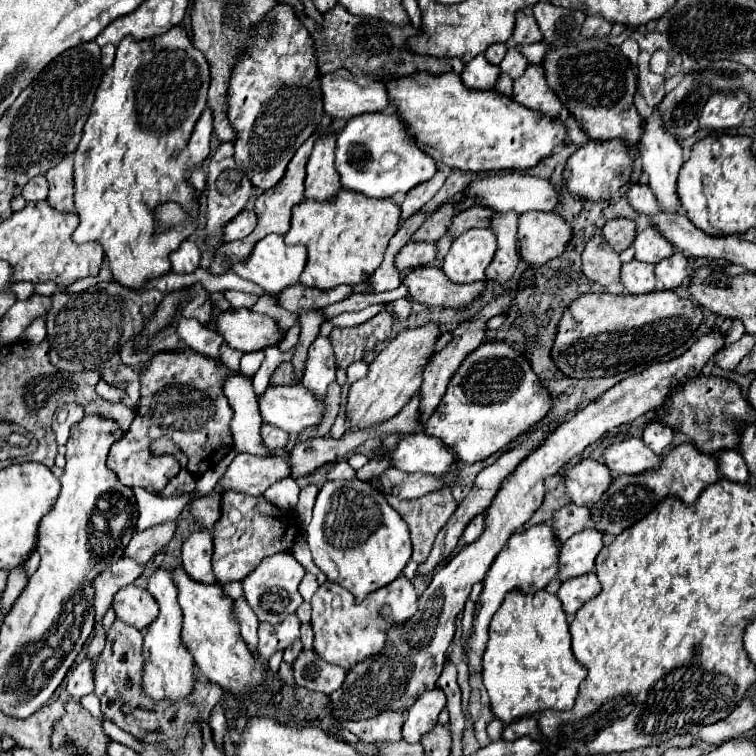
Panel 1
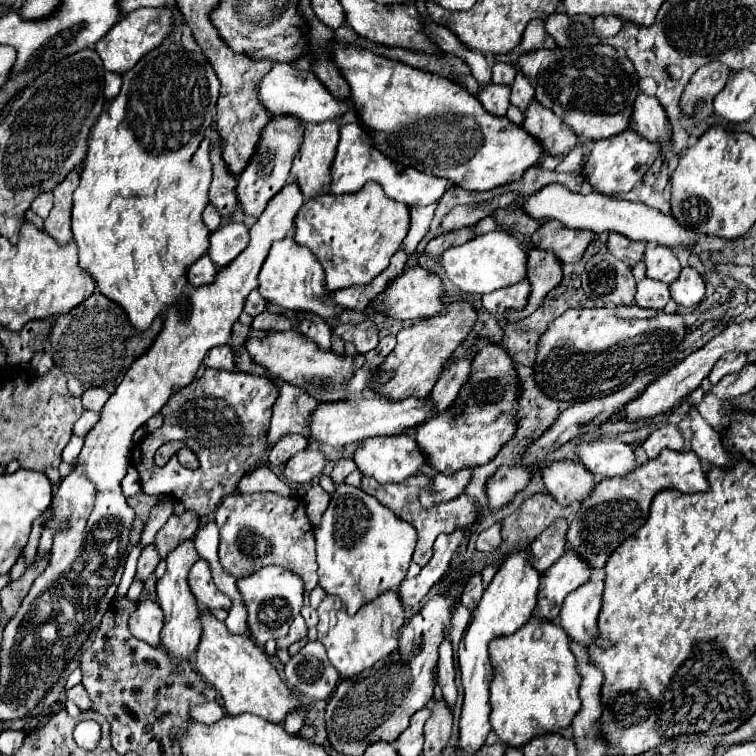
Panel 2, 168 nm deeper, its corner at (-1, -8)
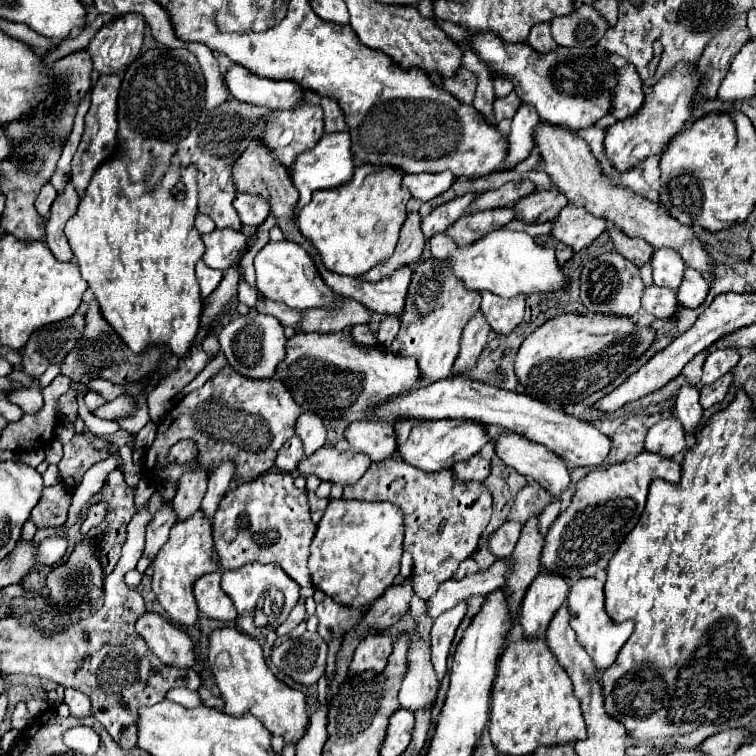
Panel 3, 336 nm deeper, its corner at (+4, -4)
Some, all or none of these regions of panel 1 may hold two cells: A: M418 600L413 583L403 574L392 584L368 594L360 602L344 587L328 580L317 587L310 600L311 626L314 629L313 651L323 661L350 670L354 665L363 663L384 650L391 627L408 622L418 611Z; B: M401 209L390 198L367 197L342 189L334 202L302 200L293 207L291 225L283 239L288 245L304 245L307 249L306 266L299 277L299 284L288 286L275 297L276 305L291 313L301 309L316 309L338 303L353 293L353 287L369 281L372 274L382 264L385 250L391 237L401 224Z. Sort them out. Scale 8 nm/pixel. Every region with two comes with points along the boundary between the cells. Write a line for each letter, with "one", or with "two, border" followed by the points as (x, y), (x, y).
A: one
B: two, border (298, 284), (321, 290), (327, 290), (340, 284), (347, 284), (352, 288)

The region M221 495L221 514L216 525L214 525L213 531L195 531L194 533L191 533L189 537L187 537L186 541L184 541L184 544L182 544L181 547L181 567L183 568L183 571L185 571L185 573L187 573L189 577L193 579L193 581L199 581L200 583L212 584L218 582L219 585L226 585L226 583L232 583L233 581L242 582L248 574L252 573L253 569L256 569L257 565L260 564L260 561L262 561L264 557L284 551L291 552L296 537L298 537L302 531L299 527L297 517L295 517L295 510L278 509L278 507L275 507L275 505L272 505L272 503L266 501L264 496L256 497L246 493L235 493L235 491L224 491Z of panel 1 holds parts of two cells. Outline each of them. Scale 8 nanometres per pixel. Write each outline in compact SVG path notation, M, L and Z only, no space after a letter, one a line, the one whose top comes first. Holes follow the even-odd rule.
M224 491L221 495L221 514L211 531L214 544L212 572L219 585L242 582L264 557L284 551L291 552L296 537L302 531L295 510L278 509L266 501L264 496L256 497L235 491Z
M195 531L187 537L181 547L181 567L193 581L212 584L216 582L212 572L214 544L211 532Z

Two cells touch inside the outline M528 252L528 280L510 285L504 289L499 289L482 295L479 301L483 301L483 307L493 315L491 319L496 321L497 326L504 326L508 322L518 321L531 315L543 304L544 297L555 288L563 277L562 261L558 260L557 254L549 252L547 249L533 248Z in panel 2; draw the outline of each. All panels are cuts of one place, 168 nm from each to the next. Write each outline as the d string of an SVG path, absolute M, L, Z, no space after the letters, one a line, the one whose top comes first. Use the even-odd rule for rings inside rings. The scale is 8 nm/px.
M533 248L528 252L528 283L531 284L529 300L521 311L506 314L508 322L518 321L531 315L543 304L544 297L555 288L563 277L562 261L547 249Z
M528 280L510 285L482 295L479 301L483 301L483 307L493 315L491 319L496 321L497 326L504 326L508 323L506 314L512 311L521 311L526 307L531 292L531 284Z

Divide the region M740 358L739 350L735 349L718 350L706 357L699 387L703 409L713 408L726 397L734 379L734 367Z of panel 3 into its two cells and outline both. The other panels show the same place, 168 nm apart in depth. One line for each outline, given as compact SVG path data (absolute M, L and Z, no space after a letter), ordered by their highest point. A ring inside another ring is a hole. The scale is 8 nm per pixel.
M724 349L710 353L704 361L700 386L712 385L725 373L733 372L740 358L739 350L735 349Z
M733 372L725 373L712 385L703 385L699 387L699 401L703 409L713 408L726 397L726 393L732 385L734 379Z

